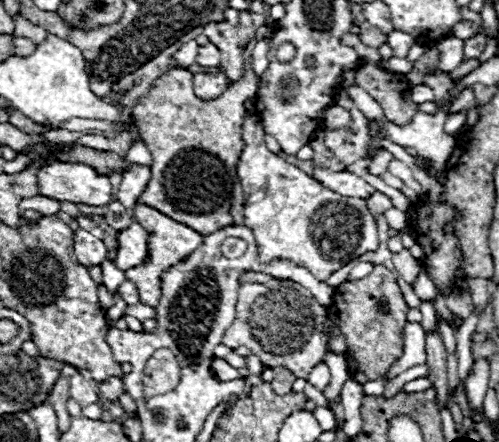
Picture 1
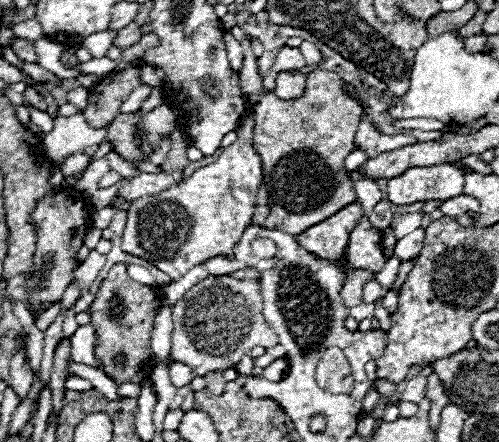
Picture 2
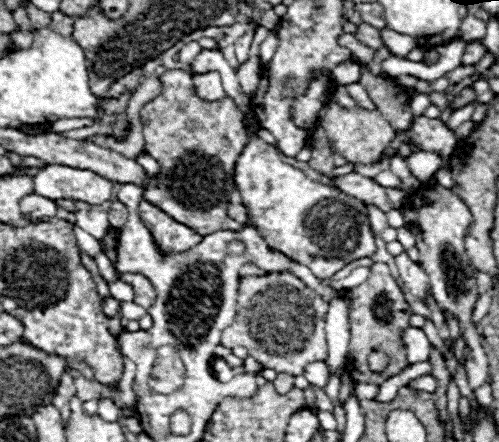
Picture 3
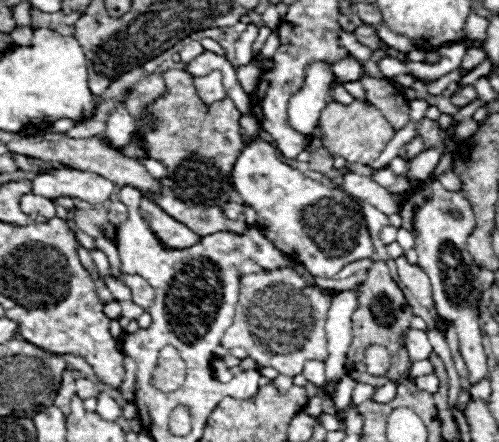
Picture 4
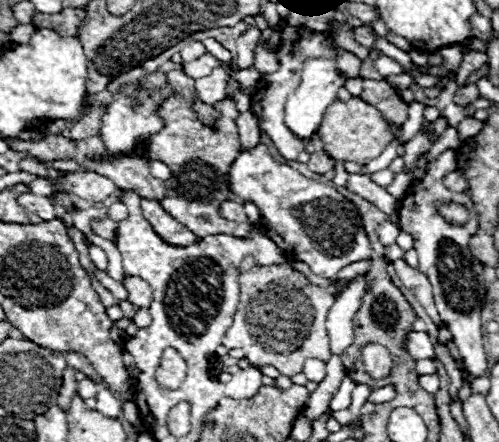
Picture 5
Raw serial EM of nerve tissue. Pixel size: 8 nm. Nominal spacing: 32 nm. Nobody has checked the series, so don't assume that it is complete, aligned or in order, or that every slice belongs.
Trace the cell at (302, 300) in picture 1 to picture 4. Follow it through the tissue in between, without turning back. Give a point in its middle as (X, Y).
(282, 331)

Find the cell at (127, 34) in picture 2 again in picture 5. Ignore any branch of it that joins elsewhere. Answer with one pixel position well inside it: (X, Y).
(365, 35)

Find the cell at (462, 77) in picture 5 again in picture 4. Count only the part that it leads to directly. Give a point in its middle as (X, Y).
(474, 57)

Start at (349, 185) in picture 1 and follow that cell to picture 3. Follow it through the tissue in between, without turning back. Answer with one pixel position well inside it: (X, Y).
(358, 186)

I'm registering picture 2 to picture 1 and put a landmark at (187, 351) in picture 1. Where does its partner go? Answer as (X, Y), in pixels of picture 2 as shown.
(311, 351)

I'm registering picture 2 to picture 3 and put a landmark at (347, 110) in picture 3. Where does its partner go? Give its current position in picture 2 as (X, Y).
(151, 110)

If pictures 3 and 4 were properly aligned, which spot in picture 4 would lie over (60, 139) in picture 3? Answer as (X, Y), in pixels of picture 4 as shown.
(60, 139)

